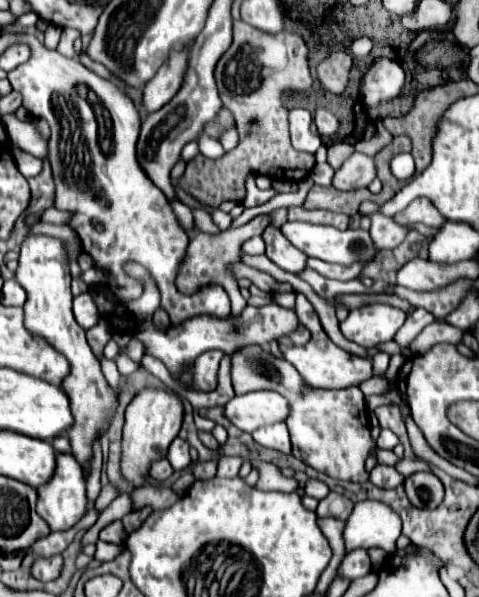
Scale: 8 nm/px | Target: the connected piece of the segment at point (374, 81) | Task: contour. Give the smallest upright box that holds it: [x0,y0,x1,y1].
[360,57,404,107]

